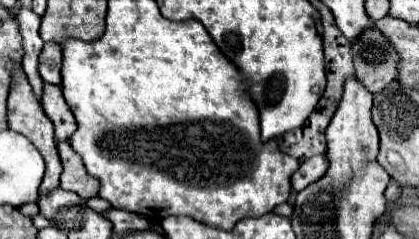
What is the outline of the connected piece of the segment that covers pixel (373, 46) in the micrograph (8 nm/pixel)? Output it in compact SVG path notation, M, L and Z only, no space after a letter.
M375 25L365 29L351 43L351 53L355 75L371 93L381 91L391 81L397 79L399 71L397 49L389 41L389 37L383 35Z

